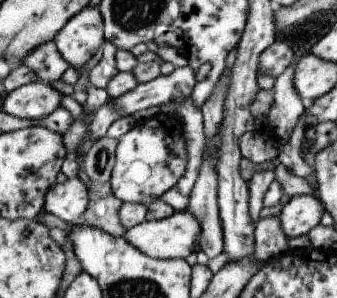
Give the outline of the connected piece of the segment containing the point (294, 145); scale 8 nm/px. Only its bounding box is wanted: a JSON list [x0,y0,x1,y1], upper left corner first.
[277,99,313,177]

